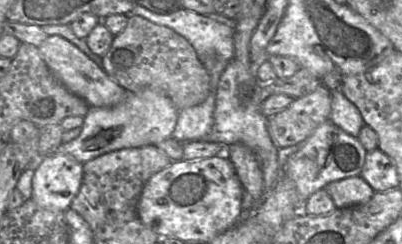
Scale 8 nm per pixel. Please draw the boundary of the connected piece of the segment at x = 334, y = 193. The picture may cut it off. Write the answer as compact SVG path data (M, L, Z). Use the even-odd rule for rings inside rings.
M360 175L331 182L324 189L332 198L336 209L367 203L375 193Z

